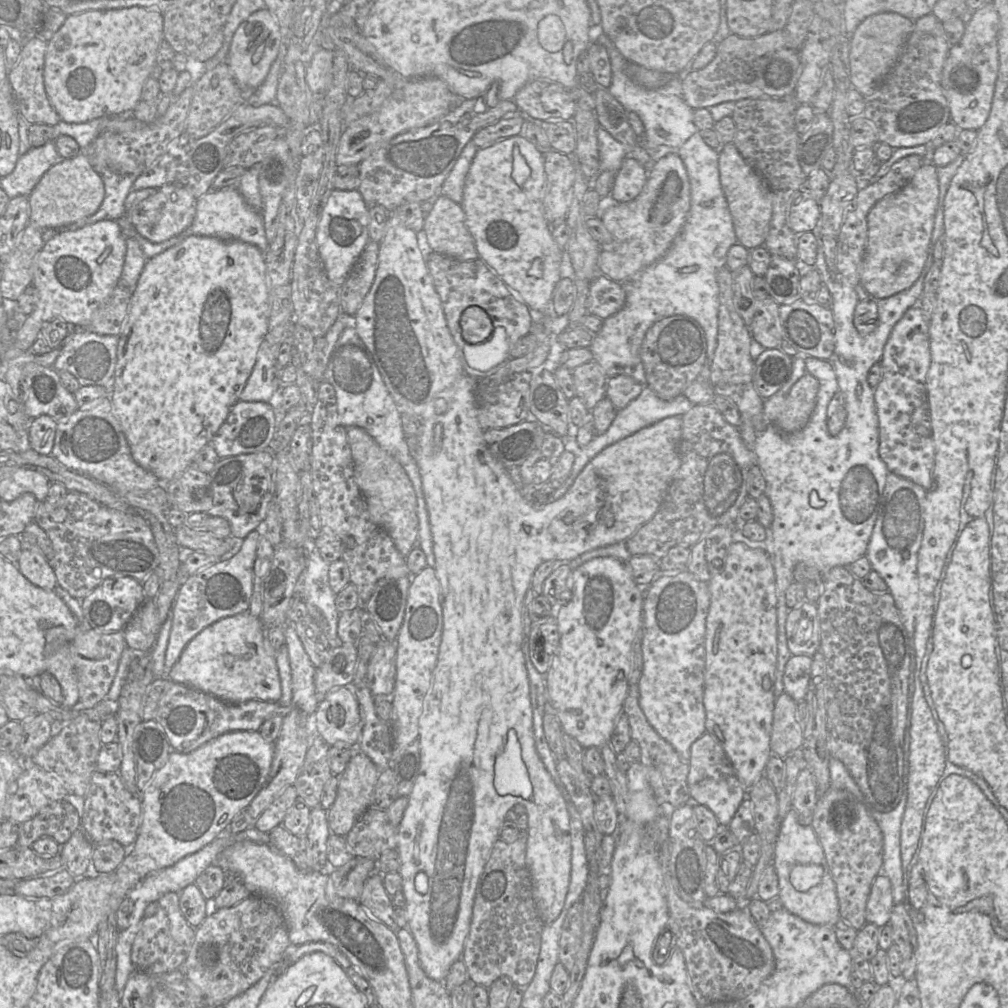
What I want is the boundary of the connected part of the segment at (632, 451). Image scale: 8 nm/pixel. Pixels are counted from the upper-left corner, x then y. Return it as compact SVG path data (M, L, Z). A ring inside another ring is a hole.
M464 373L451 388L440 393L440 397L447 401L447 409L442 414L435 414L430 418L422 419L421 435L418 437L419 448L416 456L432 534L436 576L441 585L443 629L431 687L425 697L423 712L419 719L420 770L412 792L408 796L408 805L403 818L397 828L396 850L401 862L398 873L402 878L401 891L406 900L407 928L416 941L422 970L429 978L440 982L444 982L451 965L462 957L464 943L471 925L478 880L489 859L494 843L499 839L502 825L506 820L506 813L516 804L523 805L528 816L526 863L532 878L534 902L544 925L551 924L560 915L569 888L572 851L570 817L566 801L545 768L535 747L529 677L522 652L522 609L524 597L531 587L534 572L545 561L569 562L585 552L618 542L626 542L640 526L647 523L656 514L681 465L679 443L682 434L682 418L681 416L671 416L603 449L585 465L568 491L557 501L545 506L532 506L522 497L520 490L513 483L508 469L494 459L488 450L484 439L485 431L481 428L477 419L476 388L478 380ZM510 730L513 730L517 736L521 747L521 757L532 785L532 795L529 799L513 795L501 796L494 788L496 758L503 751L507 733Z

